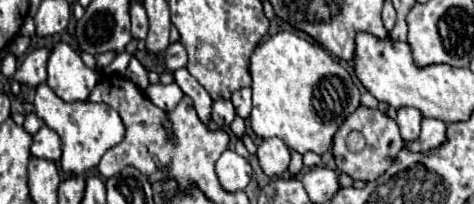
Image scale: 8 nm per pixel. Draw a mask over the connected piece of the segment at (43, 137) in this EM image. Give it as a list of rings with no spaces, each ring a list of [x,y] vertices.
[[[41,127],[33,135],[31,157],[49,159],[49,161],[57,163],[61,159],[61,141],[59,141],[59,135],[55,131],[51,131],[49,127]]]

